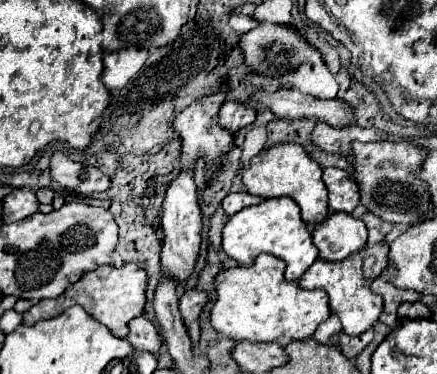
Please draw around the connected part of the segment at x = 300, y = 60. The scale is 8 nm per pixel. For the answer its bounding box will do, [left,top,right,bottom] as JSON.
[238,22,312,78]

